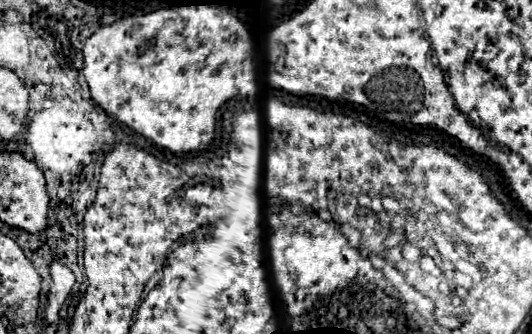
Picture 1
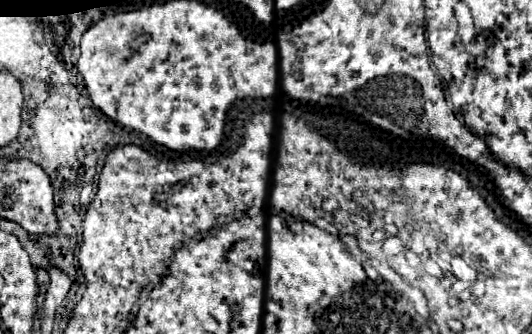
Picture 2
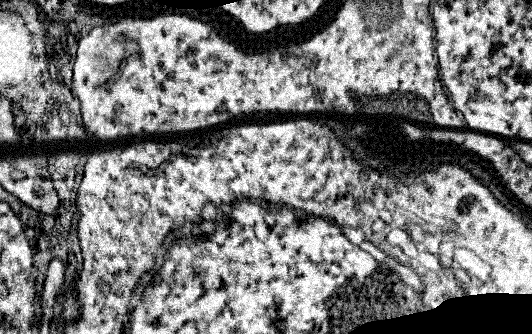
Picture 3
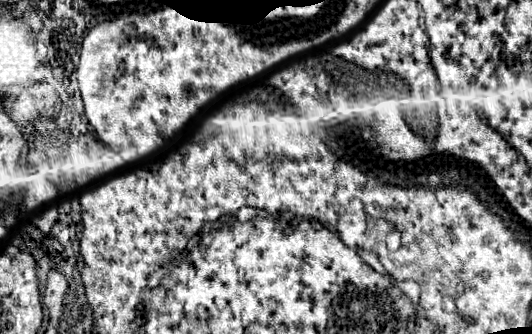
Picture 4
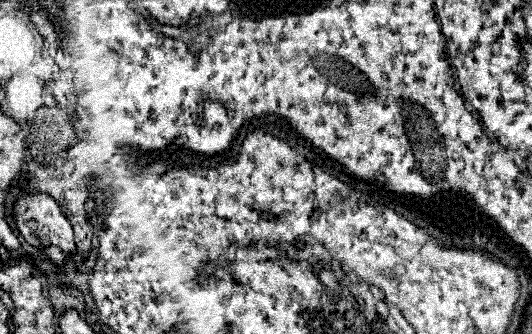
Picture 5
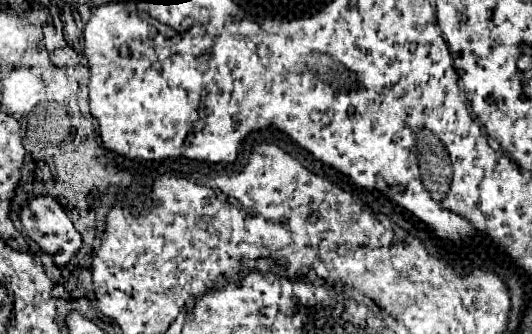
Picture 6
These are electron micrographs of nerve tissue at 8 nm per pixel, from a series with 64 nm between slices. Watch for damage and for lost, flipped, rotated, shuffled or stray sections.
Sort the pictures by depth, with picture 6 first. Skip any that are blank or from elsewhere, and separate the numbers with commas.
6, 5, 4, 3, 2, 1

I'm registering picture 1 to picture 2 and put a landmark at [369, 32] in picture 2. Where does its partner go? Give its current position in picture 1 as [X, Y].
[359, 28]

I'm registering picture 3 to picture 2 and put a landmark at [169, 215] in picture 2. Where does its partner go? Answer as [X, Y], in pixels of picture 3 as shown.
[157, 190]

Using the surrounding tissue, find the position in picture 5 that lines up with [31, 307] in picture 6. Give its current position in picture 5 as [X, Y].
[33, 313]

